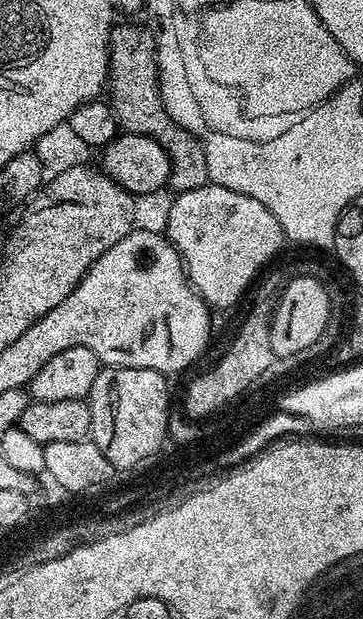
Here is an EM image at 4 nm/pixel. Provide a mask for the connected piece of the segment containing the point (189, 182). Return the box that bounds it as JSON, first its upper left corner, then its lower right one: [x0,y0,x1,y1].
[105,24,208,194]

